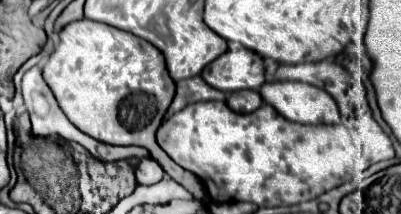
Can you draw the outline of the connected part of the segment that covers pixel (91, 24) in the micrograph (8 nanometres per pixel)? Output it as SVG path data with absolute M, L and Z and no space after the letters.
M88 18L76 20L60 32L60 44L44 66L44 80L52 88L68 120L84 134L106 144L136 144L148 148L166 176L186 186L194 198L206 198L202 182L192 172L172 162L156 144L156 130L176 92L164 56L156 46L102 22Z

